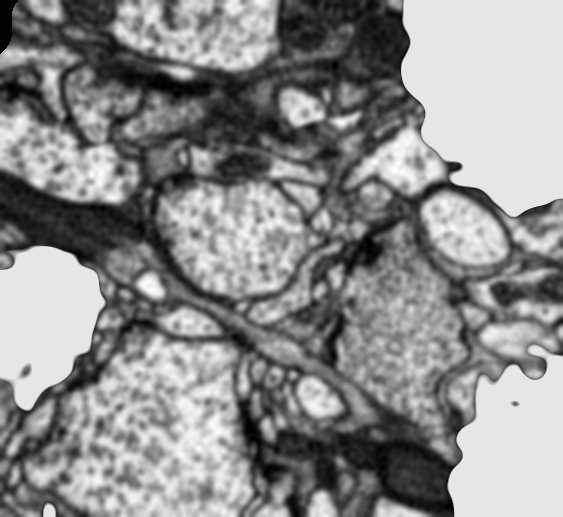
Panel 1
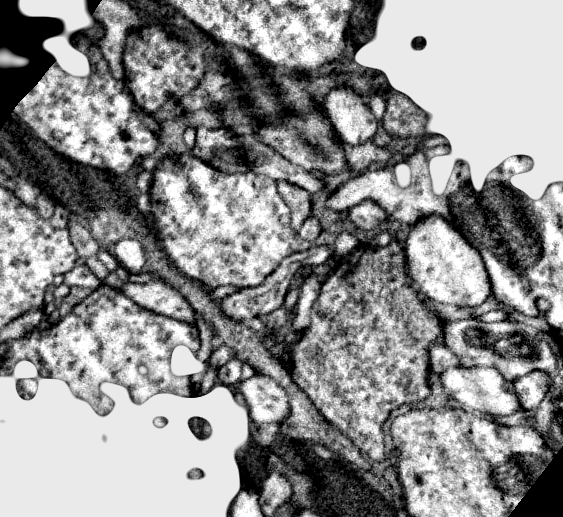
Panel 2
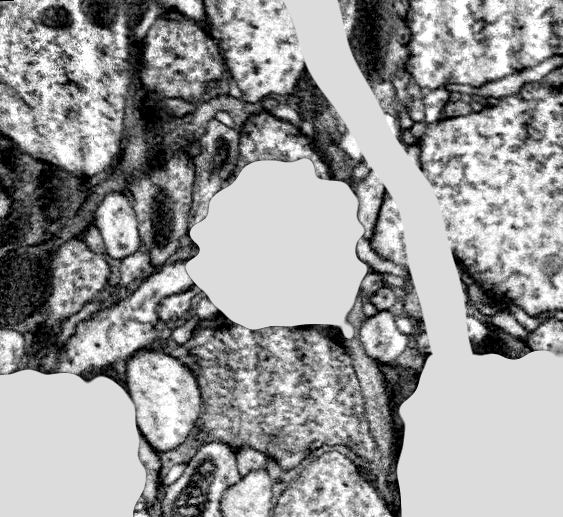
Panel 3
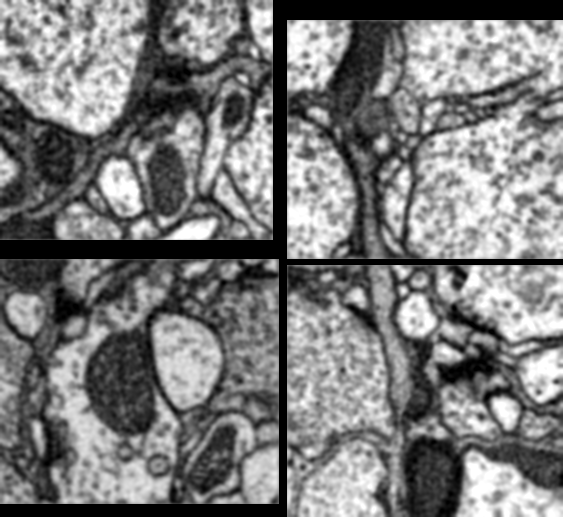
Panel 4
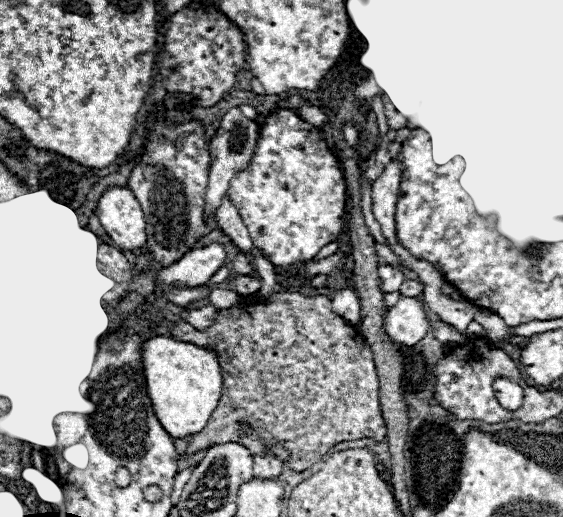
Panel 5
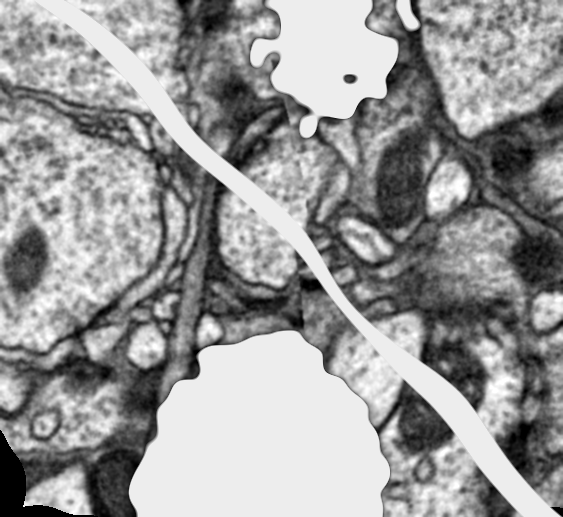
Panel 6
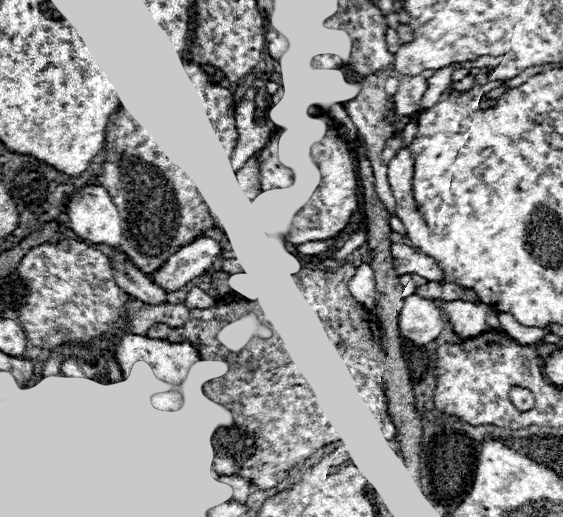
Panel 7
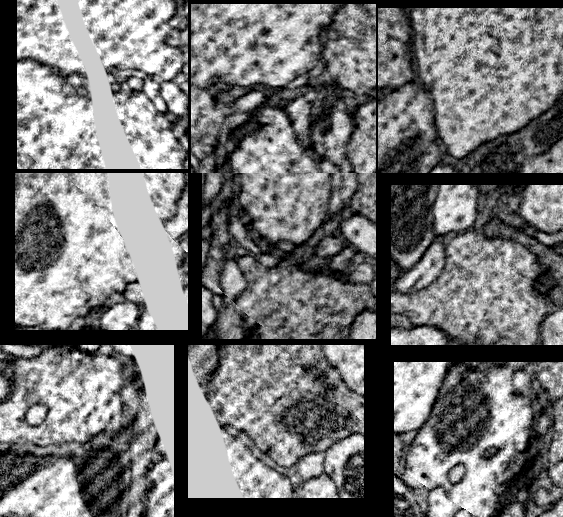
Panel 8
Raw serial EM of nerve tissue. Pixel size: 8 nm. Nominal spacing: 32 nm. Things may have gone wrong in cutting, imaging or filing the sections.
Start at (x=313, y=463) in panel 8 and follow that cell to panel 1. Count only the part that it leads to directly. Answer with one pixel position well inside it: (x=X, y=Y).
(x=475, y=317)

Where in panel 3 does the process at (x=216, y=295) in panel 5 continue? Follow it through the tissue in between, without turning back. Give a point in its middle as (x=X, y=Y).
(x=207, y=308)

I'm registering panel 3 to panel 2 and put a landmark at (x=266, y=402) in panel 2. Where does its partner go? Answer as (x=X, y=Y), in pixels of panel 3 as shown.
(x=383, y=343)

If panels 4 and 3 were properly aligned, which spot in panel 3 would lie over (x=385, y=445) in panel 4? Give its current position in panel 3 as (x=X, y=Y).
(x=365, y=458)

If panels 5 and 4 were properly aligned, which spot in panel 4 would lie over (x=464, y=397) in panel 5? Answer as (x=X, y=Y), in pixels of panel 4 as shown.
(x=462, y=417)

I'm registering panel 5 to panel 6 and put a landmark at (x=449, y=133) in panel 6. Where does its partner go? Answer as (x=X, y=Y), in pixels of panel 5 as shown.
(x=121, y=161)

